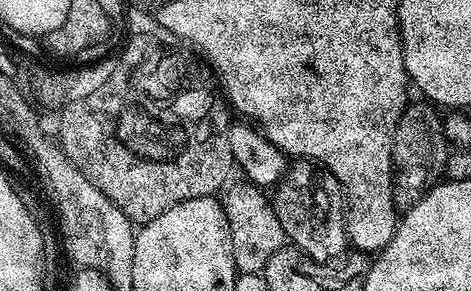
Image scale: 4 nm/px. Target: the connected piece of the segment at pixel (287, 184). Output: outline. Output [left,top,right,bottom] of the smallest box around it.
[271,161,349,265]

